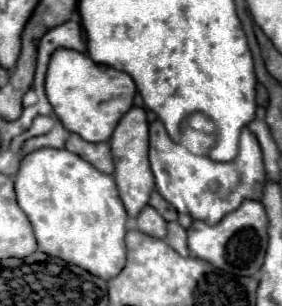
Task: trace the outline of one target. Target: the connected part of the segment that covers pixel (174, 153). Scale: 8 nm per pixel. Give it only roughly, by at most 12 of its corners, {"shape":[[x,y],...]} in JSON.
{"shape":[[150,123],[158,193],[218,223],[262,199],[262,149],[242,129],[232,163],[198,157]]}

